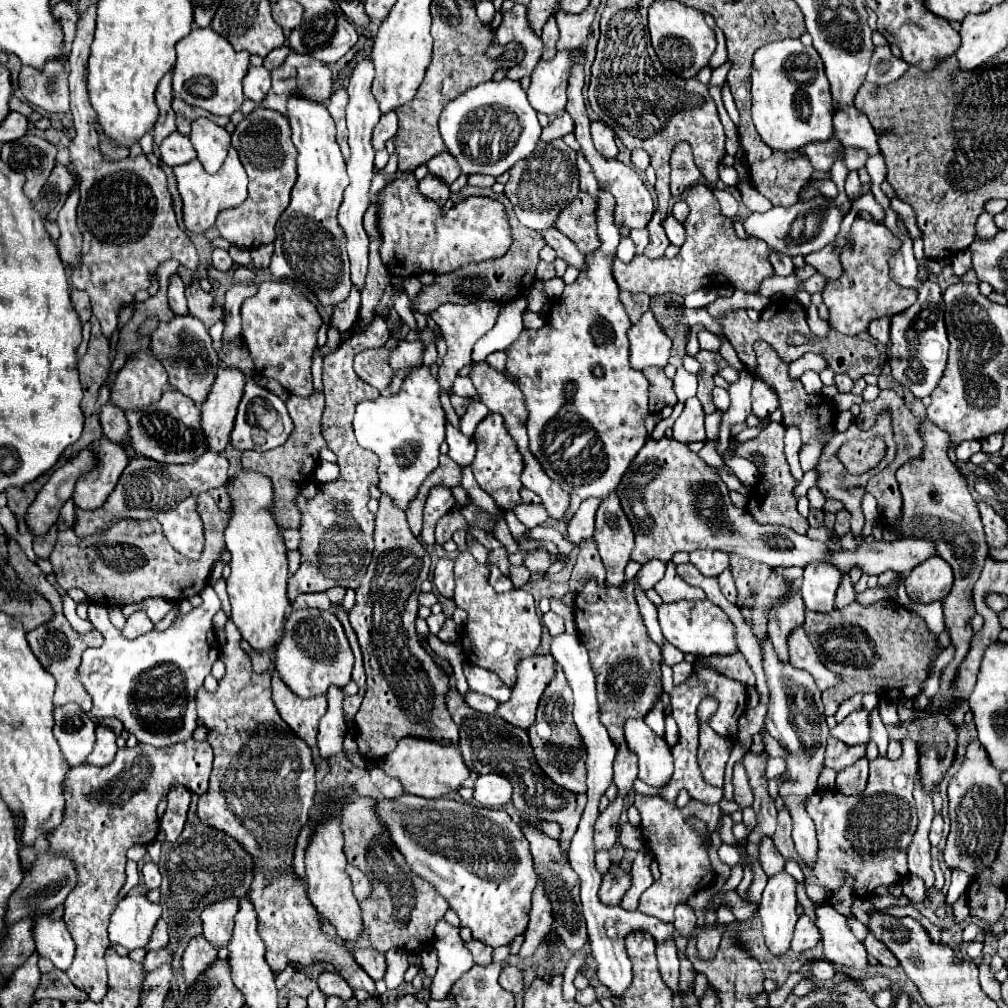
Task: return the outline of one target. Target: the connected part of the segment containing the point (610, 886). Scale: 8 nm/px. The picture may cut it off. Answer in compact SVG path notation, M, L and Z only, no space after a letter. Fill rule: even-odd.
M611 866L609 872L603 876L603 884L599 890L601 902L609 904L609 906L617 906L621 902L623 892L627 890L627 886L631 886L629 872L623 872L619 866ZM611 892L619 892L619 894L611 894Z

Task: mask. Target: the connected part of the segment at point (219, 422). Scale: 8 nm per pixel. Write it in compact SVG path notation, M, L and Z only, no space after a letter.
M221 366L215 384L209 392L209 398L201 406L203 432L209 448L213 448L215 452L221 452L229 442L245 382L247 376L239 368Z

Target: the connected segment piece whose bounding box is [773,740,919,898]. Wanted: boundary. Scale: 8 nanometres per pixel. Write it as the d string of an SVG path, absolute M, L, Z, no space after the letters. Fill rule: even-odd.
M911 740L903 742L903 754L899 760L889 760L879 756L869 764L869 782L863 794L839 794L839 790L817 790L807 798L807 814L817 826L819 854L815 866L807 870L799 862L791 840L791 814L783 806L779 810L777 832L773 834L775 848L785 860L793 858L803 874L807 884L817 884L827 890L839 890L845 882L845 874L853 878L853 892L859 898L871 896L879 886L891 886L909 874L907 870L907 846L917 828L917 812L913 802L913 786L917 778L917 746Z

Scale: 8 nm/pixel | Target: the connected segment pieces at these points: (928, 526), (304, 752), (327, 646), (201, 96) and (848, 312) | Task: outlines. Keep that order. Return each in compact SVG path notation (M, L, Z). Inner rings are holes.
M929 420L921 422L921 434L925 442L923 458L913 458L907 464L903 464L897 470L897 482L903 494L903 518L901 528L893 528L899 536L927 536L933 540L937 554L953 568L953 588L943 598L943 608L945 608L945 626L951 630L951 642L957 648L955 658L951 664L943 670L941 676L941 690L933 698L933 708L941 706L941 696L945 696L953 684L955 670L963 662L963 658L969 652L969 642L973 636L971 630L971 618L975 614L971 590L975 580L979 578L985 558L987 558L987 544L985 544L985 534L983 534L983 524L979 518L977 502L969 494L967 478L961 474L961 470L955 468L955 464L947 456L947 444L949 444L949 434L933 426ZM937 492L937 498L931 494Z
M245 652L243 656L221 656L221 660L227 666L227 674L219 680L217 690L207 692L201 688L197 692L197 712L209 732L207 742L211 742L215 750L209 788L199 796L199 820L207 826L221 828L239 840L255 860L255 880L251 884L249 900L257 910L259 934L267 950L265 960L275 974L283 972L289 964L293 964L297 970L303 970L313 962L325 960L333 964L337 972L341 972L351 988L365 988L367 992L377 994L373 980L367 978L367 972L363 972L361 966L357 966L353 954L343 944L337 944L321 932L321 920L315 906L307 898L305 882L297 880L291 872L295 838L305 826L309 810L315 804L315 766L311 760L311 748L299 736L295 736L277 714L277 708L271 700L271 668L263 674L255 674L249 662L249 654Z
M297 610L285 620L285 638L277 646L275 668L281 680L299 698L327 694L331 686L345 688L351 682L353 652L341 622L329 610Z
M193 28L187 38L177 42L177 62L173 70L173 92L189 106L199 106L211 114L231 116L241 108L245 96L241 80L249 68L249 54L237 52L211 28Z
M855 218L851 226L851 240L855 242L853 248L845 246L841 254L843 276L839 280L829 280L823 302L829 308L829 324L839 330L841 334L855 336L867 330L869 322L879 316L895 316L903 312L917 300L917 290L903 288L889 278L889 258L899 250L901 242L891 234L889 228L877 222L867 222L865 218Z

